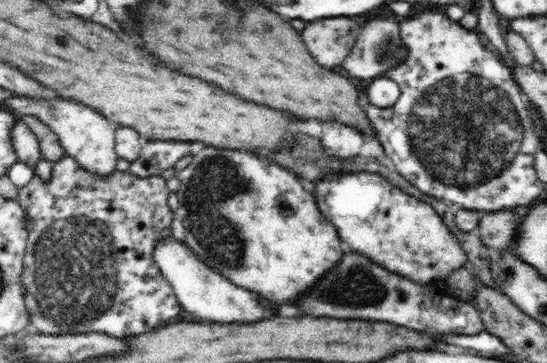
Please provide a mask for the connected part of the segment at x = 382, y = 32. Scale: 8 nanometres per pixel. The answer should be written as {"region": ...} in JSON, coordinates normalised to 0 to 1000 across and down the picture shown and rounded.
{"region":[[[707,50],[675,55],[654,94],[653,113],[625,171],[627,187],[654,218],[687,218],[726,171],[737,116],[724,58]]]}

